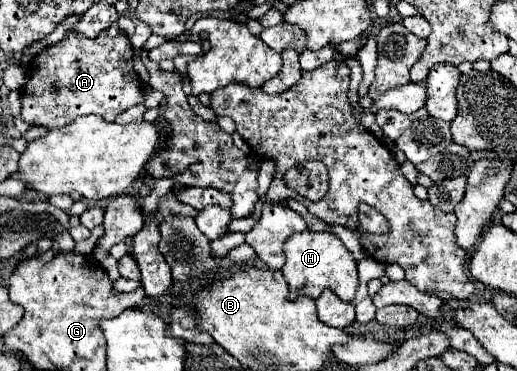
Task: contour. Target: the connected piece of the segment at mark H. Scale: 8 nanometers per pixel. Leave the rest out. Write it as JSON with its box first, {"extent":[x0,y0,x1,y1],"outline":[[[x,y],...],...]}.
{"extent":[281,232,359,302],"outline":[[[299,232],[293,234],[287,242],[285,242],[285,266],[281,268],[291,292],[289,298],[297,298],[297,292],[303,290],[303,294],[311,296],[311,298],[319,298],[321,290],[331,288],[335,290],[335,294],[345,300],[345,302],[353,302],[355,292],[357,292],[357,284],[359,284],[359,276],[357,276],[357,260],[353,258],[353,254],[343,246],[343,242],[333,234],[333,232]]]}

